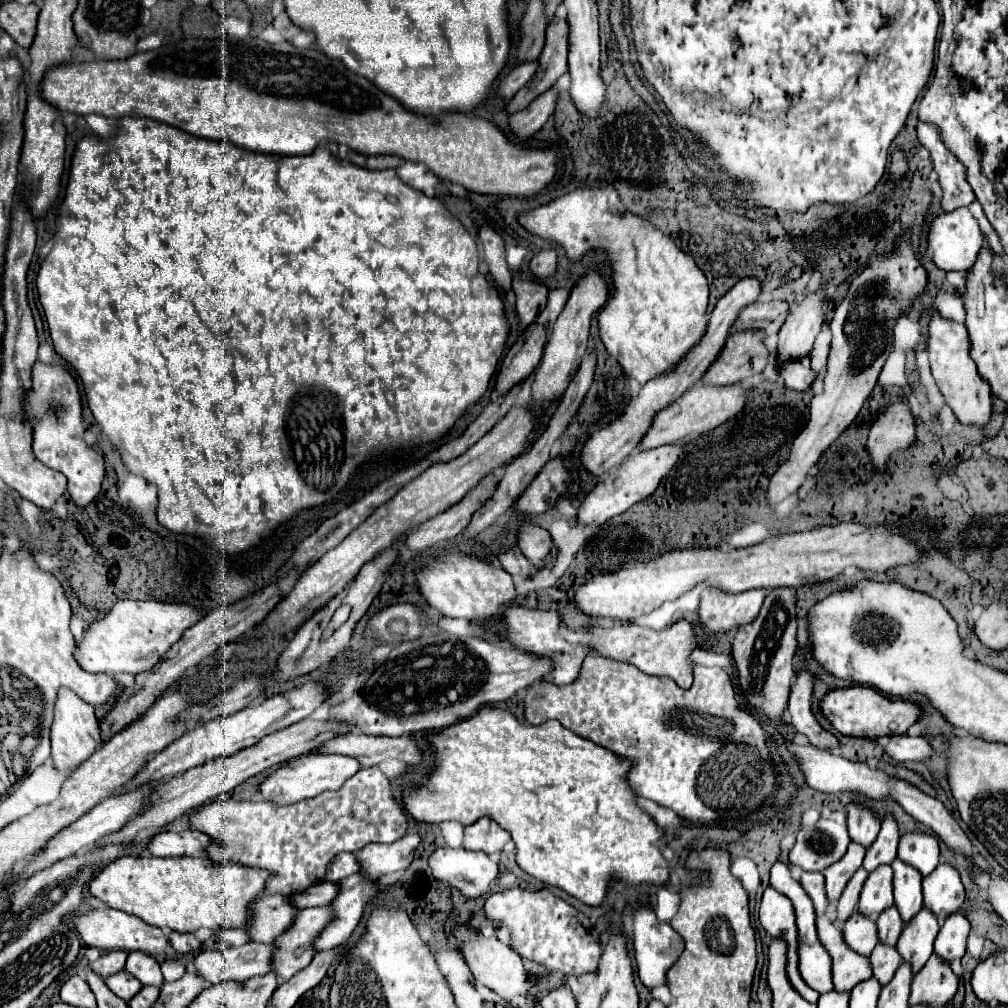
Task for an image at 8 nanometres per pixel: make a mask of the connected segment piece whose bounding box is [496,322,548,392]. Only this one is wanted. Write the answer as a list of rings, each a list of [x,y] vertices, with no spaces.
[[[538,322],[530,324],[522,332],[522,336],[506,354],[502,368],[496,376],[498,392],[508,392],[518,380],[522,382],[528,376],[528,372],[532,372],[540,364],[544,344],[546,344],[546,334],[548,334],[548,326]]]

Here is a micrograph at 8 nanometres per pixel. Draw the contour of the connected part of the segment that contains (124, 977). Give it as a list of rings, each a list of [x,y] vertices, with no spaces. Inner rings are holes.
[[[120,972],[120,974],[114,974],[114,976],[108,976],[106,978],[106,986],[116,994],[116,996],[120,996],[122,1000],[130,1000],[132,996],[136,996],[138,992],[140,992],[140,988],[142,988],[142,984],[134,978],[134,976],[130,976],[128,972]]]

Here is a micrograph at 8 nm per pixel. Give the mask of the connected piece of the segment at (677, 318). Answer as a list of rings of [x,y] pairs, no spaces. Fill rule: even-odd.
[[[612,186],[594,190],[578,188],[546,206],[524,212],[518,220],[532,234],[562,244],[572,260],[580,258],[590,248],[604,248],[610,254],[614,268],[614,296],[600,310],[598,326],[606,350],[616,356],[628,378],[636,378],[640,384],[646,384],[652,376],[662,376],[668,368],[672,368],[672,364],[676,364],[676,360],[680,360],[680,356],[684,356],[684,352],[688,352],[688,348],[694,348],[700,342],[700,336],[704,336],[704,328],[708,328],[706,276],[694,260],[672,242],[672,238],[652,228],[650,222],[624,212],[624,206]]]

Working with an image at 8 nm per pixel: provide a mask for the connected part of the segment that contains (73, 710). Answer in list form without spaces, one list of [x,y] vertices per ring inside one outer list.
[[[62,688],[58,692],[58,700],[54,706],[54,724],[52,724],[52,762],[60,772],[72,772],[80,764],[84,764],[96,748],[104,744],[100,736],[100,724],[94,714],[94,708],[80,700],[72,690]]]

